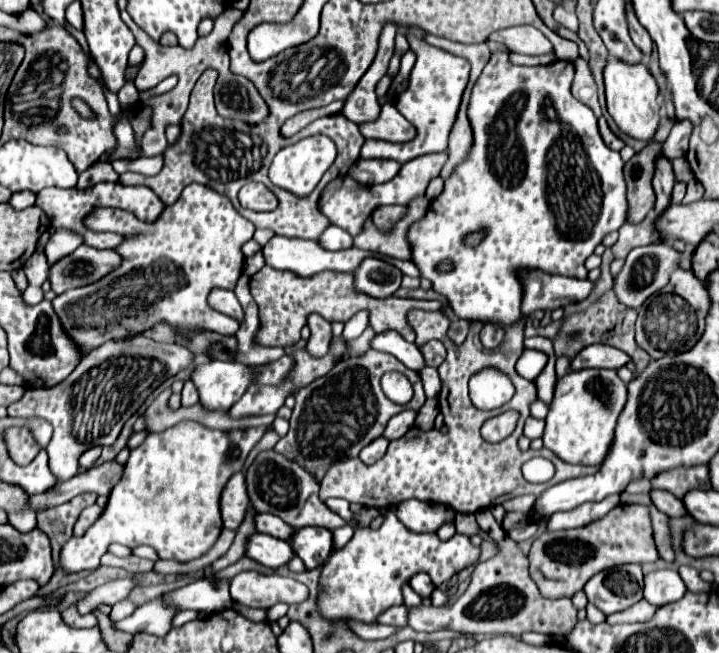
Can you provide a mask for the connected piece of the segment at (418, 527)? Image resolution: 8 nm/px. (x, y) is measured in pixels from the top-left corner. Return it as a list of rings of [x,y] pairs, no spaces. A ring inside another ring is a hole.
[[[415,498],[397,504],[395,514],[411,532],[437,532],[443,524],[455,520],[453,508],[445,504],[421,502]]]

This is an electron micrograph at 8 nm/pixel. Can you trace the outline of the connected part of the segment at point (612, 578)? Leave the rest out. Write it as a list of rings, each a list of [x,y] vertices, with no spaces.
[[[625,564],[595,574],[583,588],[589,602],[605,616],[623,612],[643,598],[643,572],[637,564]]]

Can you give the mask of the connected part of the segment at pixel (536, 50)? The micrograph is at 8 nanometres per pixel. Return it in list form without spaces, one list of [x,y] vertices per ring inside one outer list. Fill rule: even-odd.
[[[513,26],[513,52],[541,56],[551,54],[553,44],[533,26]]]

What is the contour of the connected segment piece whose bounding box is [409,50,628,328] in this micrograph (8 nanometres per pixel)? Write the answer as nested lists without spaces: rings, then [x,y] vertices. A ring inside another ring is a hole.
[[[501,50],[501,52],[491,54],[489,64],[483,68],[477,84],[473,86],[469,110],[467,110],[467,116],[469,116],[469,122],[471,122],[471,128],[473,128],[471,154],[463,164],[457,166],[457,170],[451,174],[451,178],[445,180],[445,190],[441,192],[441,196],[437,200],[431,202],[429,212],[425,214],[425,218],[419,220],[409,230],[409,242],[411,242],[411,248],[413,248],[413,258],[411,260],[419,266],[421,276],[429,278],[433,282],[433,290],[447,298],[449,306],[455,310],[455,314],[459,318],[481,320],[481,322],[485,320],[485,322],[493,324],[495,328],[513,326],[521,318],[521,300],[523,300],[521,272],[523,270],[543,270],[543,272],[549,272],[549,274],[561,274],[561,276],[571,276],[571,278],[587,278],[589,270],[585,268],[585,260],[593,254],[595,246],[601,244],[601,240],[607,233],[618,231],[627,222],[628,203],[625,180],[623,180],[623,160],[621,160],[619,152],[607,148],[607,144],[603,142],[593,110],[573,98],[573,94],[571,94],[573,76],[575,76],[573,64],[567,62],[567,60],[555,60],[547,66],[513,66],[507,60],[507,50]],[[587,200],[603,200],[598,220],[593,222],[595,225],[592,230],[589,230],[589,226],[587,226],[587,210],[577,208],[577,206],[587,206]],[[484,228],[487,230],[487,236],[479,246],[465,246],[465,234],[477,232],[477,230]],[[445,260],[453,262],[453,270],[449,270],[449,272],[437,270],[437,264],[441,264]]]

